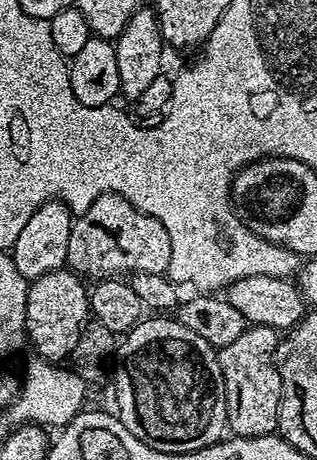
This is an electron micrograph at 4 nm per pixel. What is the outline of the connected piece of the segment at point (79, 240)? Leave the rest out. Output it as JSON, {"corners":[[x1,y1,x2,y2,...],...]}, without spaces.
{"corners":[[104,192,73,223,67,267,77,274,89,272,93,278,112,278,125,268,128,274,149,272,165,275,170,262,170,234,162,222,140,212,118,192]]}

